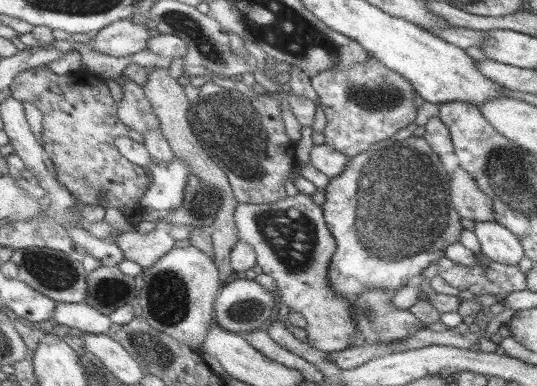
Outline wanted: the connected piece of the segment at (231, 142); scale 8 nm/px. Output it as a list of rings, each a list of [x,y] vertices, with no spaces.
[[[206,83],[200,88],[200,95],[191,101],[188,111],[188,120],[195,137],[202,143],[203,149],[215,160],[215,163],[226,171],[232,192],[239,204],[275,203],[287,196],[285,181],[297,165],[293,142],[285,133],[285,124],[281,116],[279,103],[265,94],[256,98],[240,95],[236,91],[225,91],[214,83]]]

